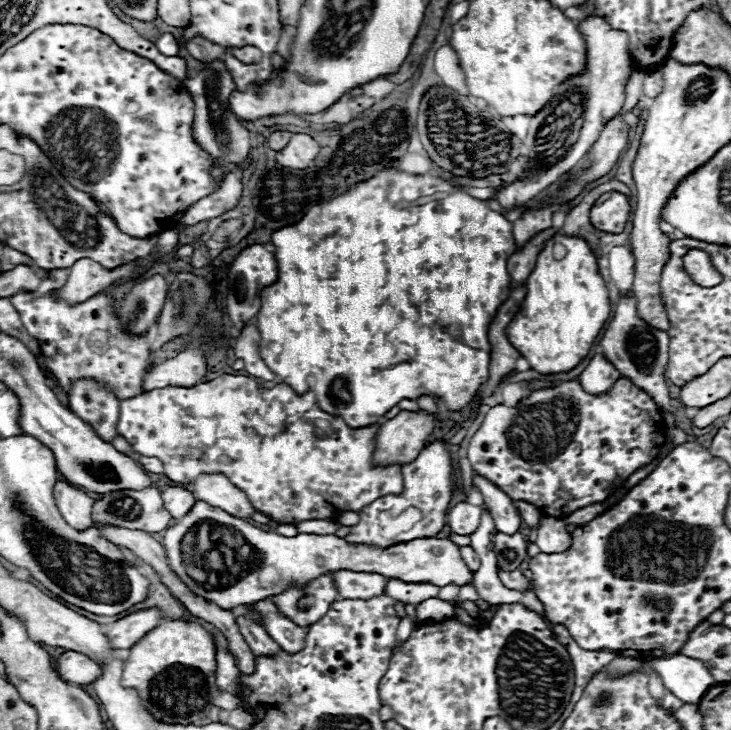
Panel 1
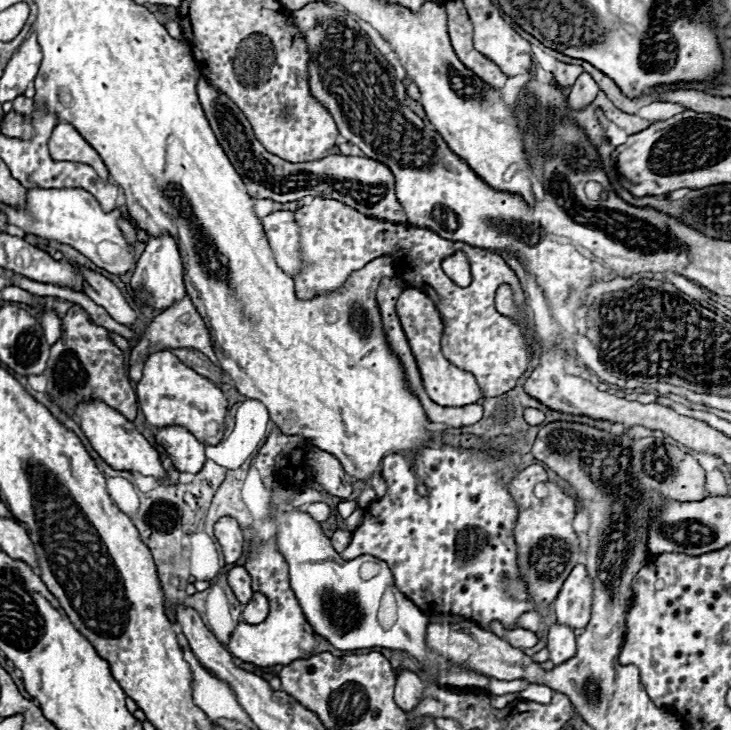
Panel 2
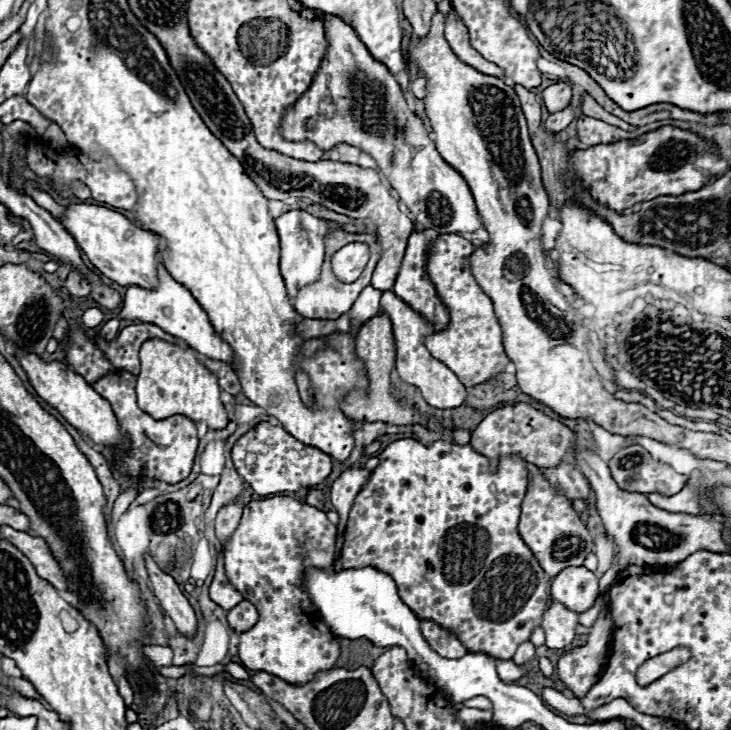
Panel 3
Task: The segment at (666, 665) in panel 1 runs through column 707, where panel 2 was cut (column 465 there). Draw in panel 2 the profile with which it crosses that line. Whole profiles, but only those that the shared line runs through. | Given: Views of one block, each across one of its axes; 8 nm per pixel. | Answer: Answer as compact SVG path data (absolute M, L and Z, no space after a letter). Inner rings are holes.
M276 484L270 492L274 498L272 518L280 520L278 546L290 566L290 584L292 584L292 590L294 590L302 610L304 610L304 616L308 618L308 622L312 624L316 634L324 636L338 650L358 650L358 648L380 646L380 648L388 648L388 650L408 652L424 666L424 674L428 674L432 684L448 686L452 690L480 688L480 690L488 692L488 684L492 680L490 676L472 672L468 668L460 668L458 672L452 672L450 668L454 668L454 662L446 660L444 656L436 654L432 648L426 646L426 626L428 626L430 618L420 608L416 608L416 624L394 624L394 628L390 628L390 630L380 628L378 618L376 618L380 598L382 598L386 586L394 584L392 572L386 562L382 562L374 556L342 560L340 554L332 548L330 538L320 528L320 522L316 522L310 514L300 512L300 510L290 510L290 512L278 510L276 502L278 500L288 502L288 498L294 494L294 490L286 490L280 484ZM366 562L372 562L372 568L380 568L380 572L376 576L372 576L370 580L364 580L360 576L360 568Z

